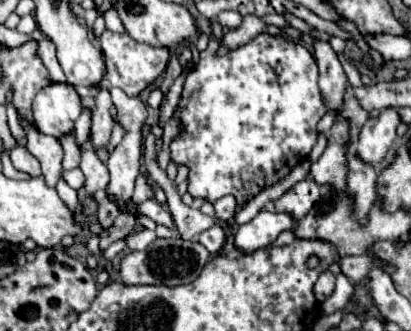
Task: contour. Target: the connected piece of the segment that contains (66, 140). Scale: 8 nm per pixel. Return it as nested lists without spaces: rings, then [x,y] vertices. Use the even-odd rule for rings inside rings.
[[[64,134],[60,138],[60,144],[64,148],[64,160],[62,160],[62,170],[74,170],[80,164],[80,148],[74,142],[74,134]]]

